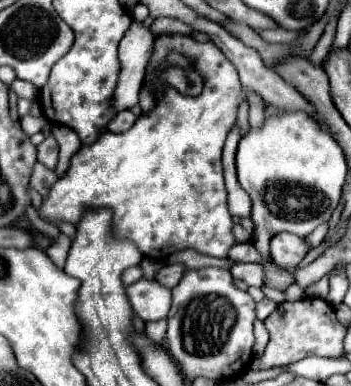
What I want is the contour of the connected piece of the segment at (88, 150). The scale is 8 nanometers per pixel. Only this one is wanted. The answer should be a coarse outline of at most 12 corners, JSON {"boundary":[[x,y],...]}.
{"boundary":[[183,33],[203,93],[157,95],[83,145],[39,217],[113,211],[145,257],[235,239],[221,149],[245,99],[235,65]]}

